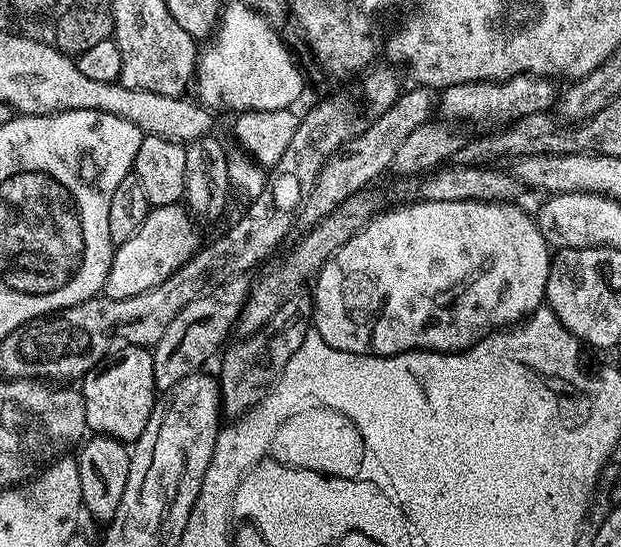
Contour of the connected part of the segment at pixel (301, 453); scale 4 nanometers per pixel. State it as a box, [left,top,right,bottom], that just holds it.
[269,409,368,478]

